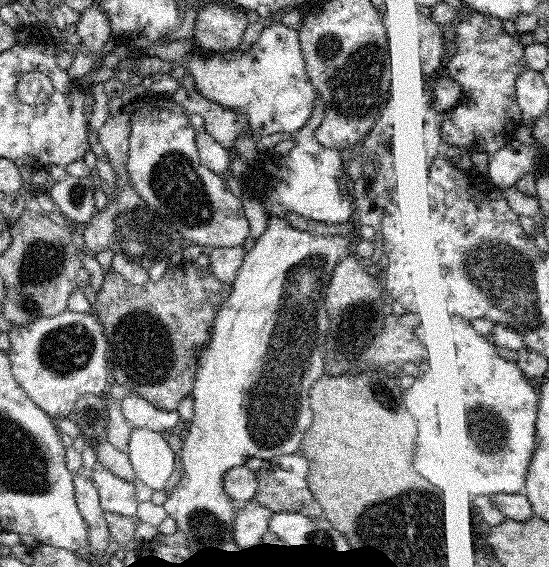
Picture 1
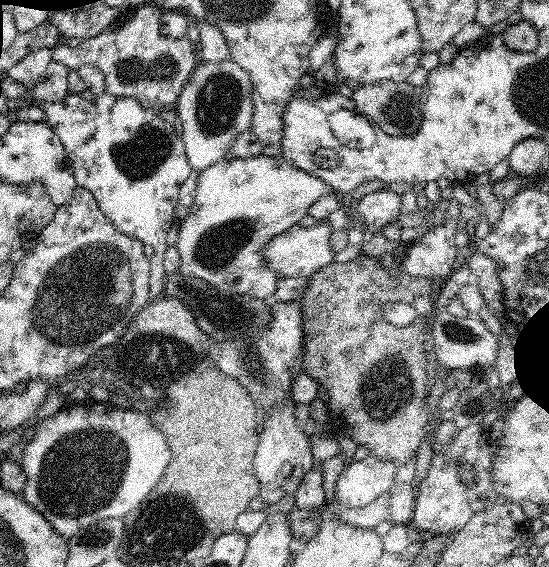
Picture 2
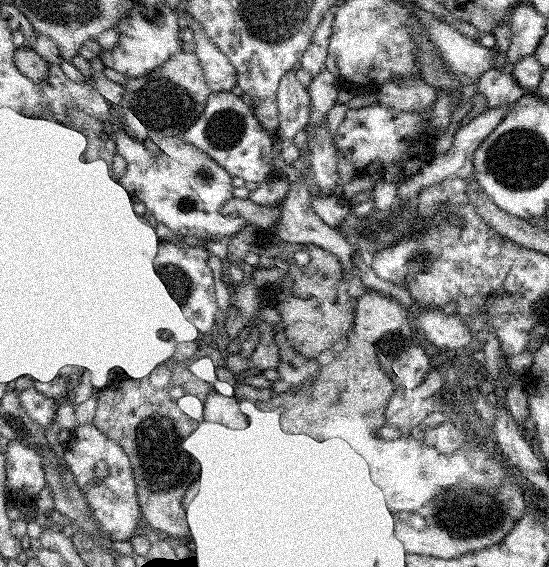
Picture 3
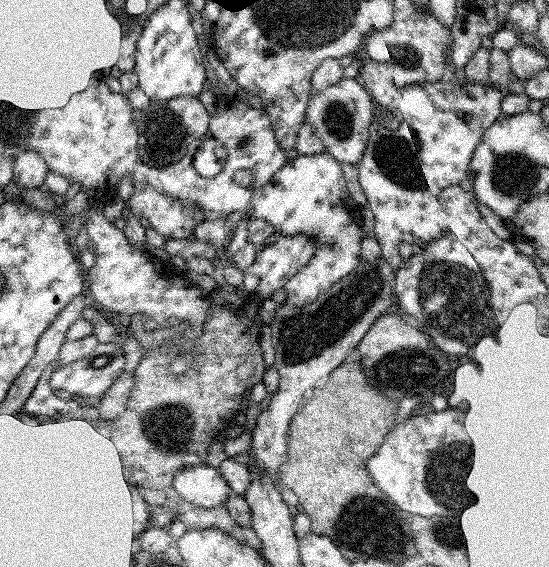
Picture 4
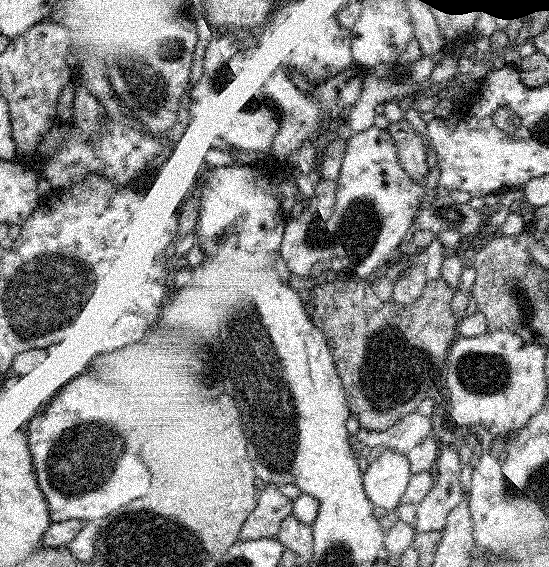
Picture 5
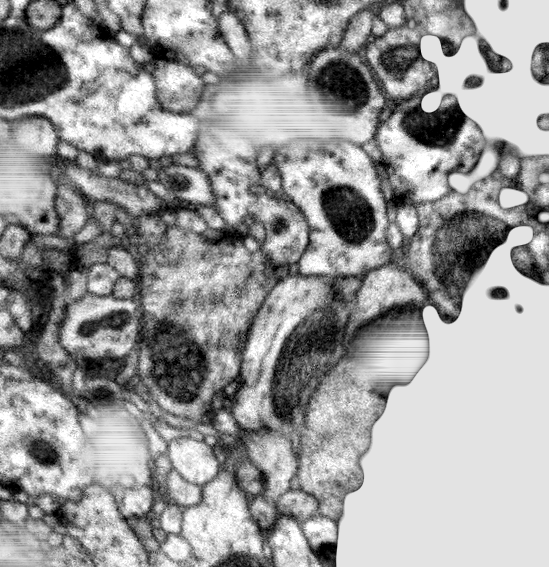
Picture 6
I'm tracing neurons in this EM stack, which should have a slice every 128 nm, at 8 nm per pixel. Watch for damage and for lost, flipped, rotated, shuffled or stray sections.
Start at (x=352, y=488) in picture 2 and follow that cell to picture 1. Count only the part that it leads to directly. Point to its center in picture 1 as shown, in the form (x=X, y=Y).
(x=153, y=462)

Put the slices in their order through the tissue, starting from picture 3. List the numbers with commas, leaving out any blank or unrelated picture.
3, 4, 2, 6, 5, 1

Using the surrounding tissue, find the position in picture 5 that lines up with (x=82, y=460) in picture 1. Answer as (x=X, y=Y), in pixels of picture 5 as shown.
(x=463, y=470)

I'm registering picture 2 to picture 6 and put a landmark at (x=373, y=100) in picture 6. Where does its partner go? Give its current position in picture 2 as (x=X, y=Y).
(x=192, y=113)

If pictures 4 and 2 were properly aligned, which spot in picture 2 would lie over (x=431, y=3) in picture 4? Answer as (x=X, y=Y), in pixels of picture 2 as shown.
(x=115, y=16)

